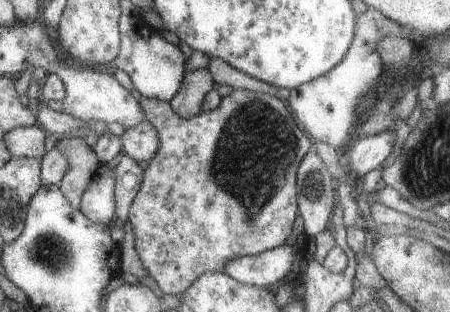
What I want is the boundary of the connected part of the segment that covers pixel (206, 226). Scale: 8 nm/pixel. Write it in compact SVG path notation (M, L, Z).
M233 90L229 95L222 97L220 104L211 111L201 112L199 115L183 119L176 114L169 102L156 100L155 98L142 98L140 101L142 112L158 131L160 146L153 159L149 161L149 167L144 170L144 178L130 207L129 220L132 223L136 240L135 247L144 268L149 271L149 276L159 285L164 294L182 295L193 282L205 272L222 272L224 265L238 257L257 255L267 250L285 244L292 231L297 216L300 215L297 201L297 168L301 160L313 147L311 137L307 137L297 125L294 115L288 105L273 95L253 93L245 90Z

